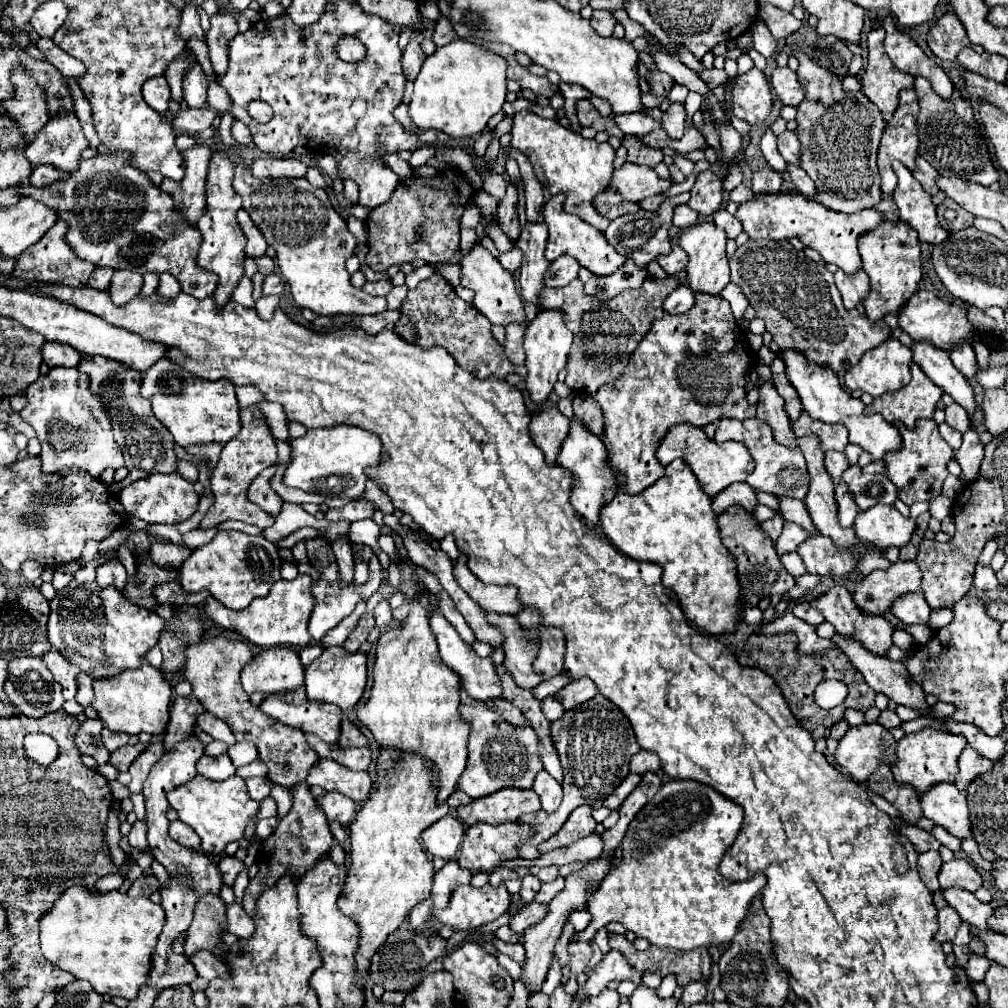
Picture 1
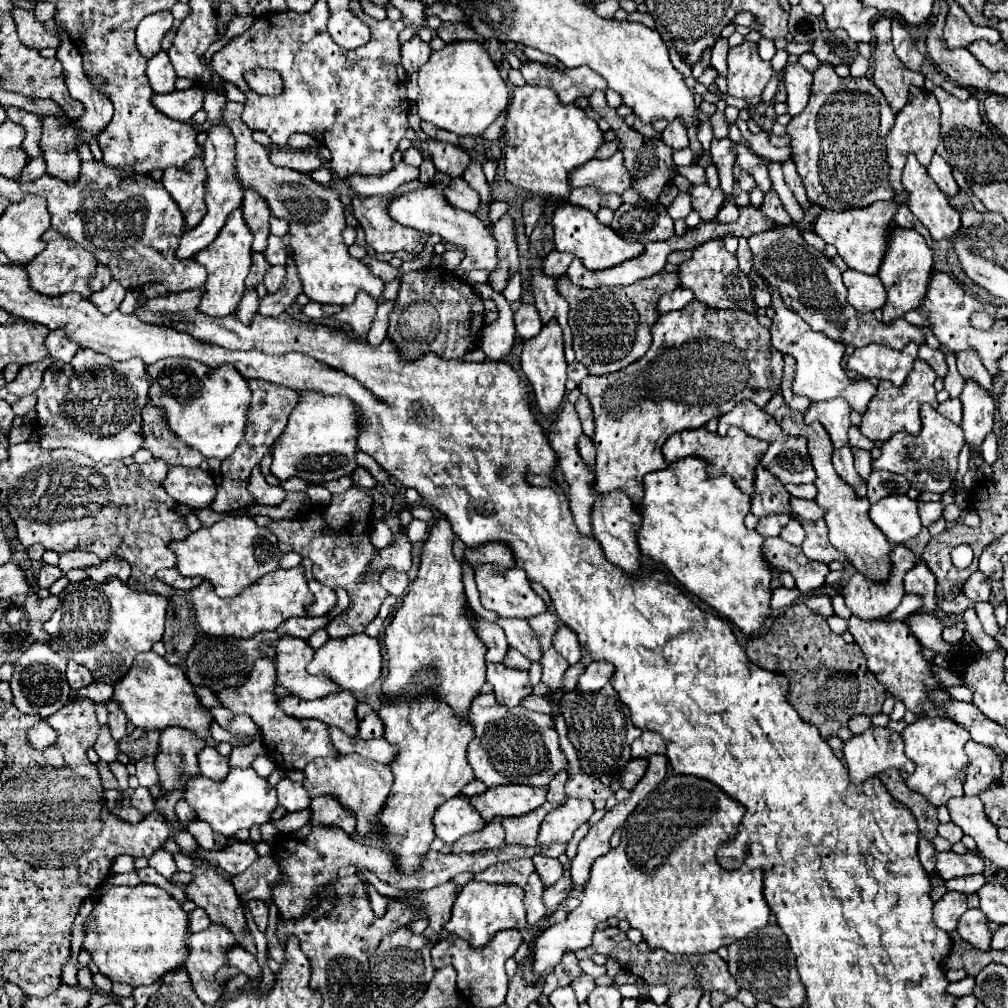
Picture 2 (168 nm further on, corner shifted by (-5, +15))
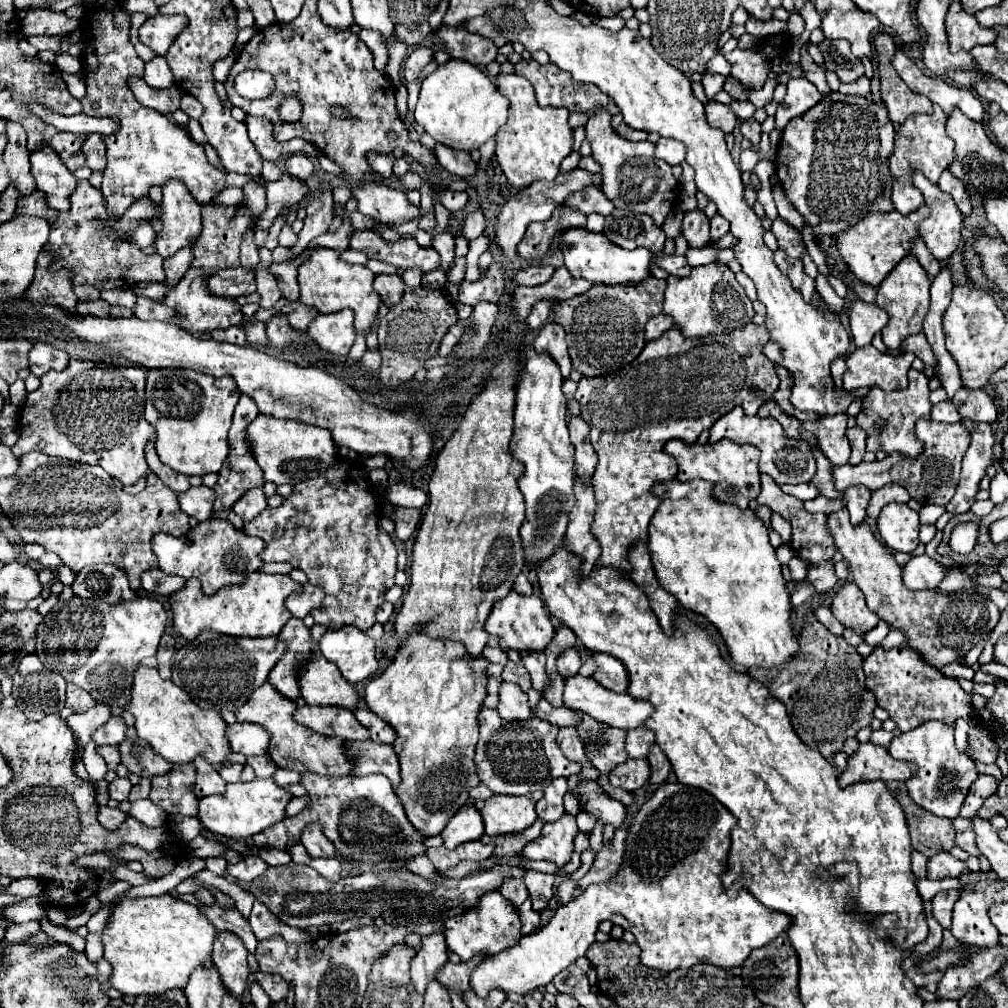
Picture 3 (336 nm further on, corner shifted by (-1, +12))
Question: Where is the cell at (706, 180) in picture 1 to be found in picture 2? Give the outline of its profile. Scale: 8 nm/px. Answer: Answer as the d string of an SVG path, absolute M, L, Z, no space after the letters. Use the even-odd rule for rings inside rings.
M700 184L692 188L690 200L692 200L692 208L700 214L700 220L712 222L724 204L724 194L722 190L712 190L708 184Z

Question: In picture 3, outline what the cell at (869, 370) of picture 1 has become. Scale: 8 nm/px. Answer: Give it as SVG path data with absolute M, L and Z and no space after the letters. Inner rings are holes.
M872 345L858 347L854 353L846 357L846 367L848 371L844 373L844 389L846 391L856 391L860 387L882 387L884 391L900 391L908 387L906 373L914 361L912 353L882 353Z

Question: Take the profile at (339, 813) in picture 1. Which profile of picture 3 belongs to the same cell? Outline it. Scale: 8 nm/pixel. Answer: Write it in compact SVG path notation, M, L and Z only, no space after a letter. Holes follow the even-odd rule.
M310 823L304 831L300 841L304 843L310 857L336 857L334 843L324 835L322 823Z

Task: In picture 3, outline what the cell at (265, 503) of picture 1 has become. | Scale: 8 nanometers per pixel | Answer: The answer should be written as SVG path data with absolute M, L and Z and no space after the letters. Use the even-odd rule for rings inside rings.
M254 487L250 491L246 491L232 507L234 513L238 513L244 521L254 519L258 513L262 513L268 507L266 503L266 495L262 491L262 487Z

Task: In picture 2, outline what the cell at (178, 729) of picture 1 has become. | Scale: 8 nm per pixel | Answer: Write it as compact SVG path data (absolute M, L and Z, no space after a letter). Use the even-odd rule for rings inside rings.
M166 728L160 736L160 754L156 756L156 770L160 774L160 788L182 788L200 774L198 752L206 744L182 728Z

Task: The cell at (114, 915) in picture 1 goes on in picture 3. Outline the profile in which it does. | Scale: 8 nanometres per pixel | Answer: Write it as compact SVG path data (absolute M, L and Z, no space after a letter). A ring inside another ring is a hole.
M164 893L158 897L124 895L102 931L104 959L112 965L108 983L124 995L160 995L168 989L184 989L196 965L210 965L216 927L200 915L196 905Z

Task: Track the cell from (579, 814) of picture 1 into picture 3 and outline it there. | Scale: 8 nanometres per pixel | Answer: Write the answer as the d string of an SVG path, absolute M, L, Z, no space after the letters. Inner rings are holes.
M564 813L558 821L546 823L542 827L540 837L528 843L522 849L522 855L526 855L528 859L550 859L558 867L562 867L570 859L576 835L578 835L576 817Z

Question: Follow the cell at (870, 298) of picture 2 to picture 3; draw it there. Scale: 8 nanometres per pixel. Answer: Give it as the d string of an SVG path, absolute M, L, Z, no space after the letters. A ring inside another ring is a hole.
M860 297L850 301L846 313L850 319L850 329L856 347L868 345L874 333L878 333L888 323L888 313L884 309L880 309L876 303L866 303Z

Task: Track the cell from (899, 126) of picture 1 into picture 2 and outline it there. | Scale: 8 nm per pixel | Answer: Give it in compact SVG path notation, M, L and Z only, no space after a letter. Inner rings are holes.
M912 88L908 104L896 114L896 124L892 126L892 130L890 130L888 138L886 138L888 164L890 164L890 184L894 186L896 194L904 190L902 182L900 182L900 176L902 176L902 170L904 170L904 164L906 164L906 156L912 152L912 154L916 154L916 158L918 158L918 162L922 166L928 166L934 152L936 152L936 146L940 144L940 140L942 140L940 108L938 108L936 98L932 94L926 96L918 88Z

